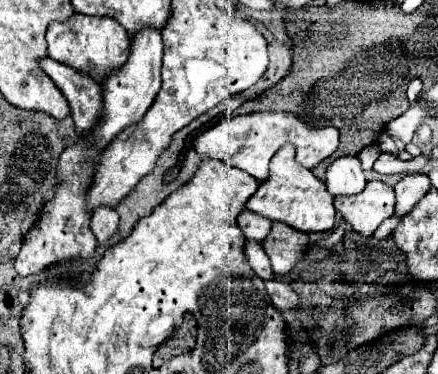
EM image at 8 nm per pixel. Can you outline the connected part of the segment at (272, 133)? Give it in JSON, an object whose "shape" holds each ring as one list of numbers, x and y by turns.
{"shape":[[253,112,245,116,225,118,219,124,197,134,195,150,203,158,221,158,231,166,245,170,247,174,251,174,255,180,261,182,269,174,267,168,271,156,285,142,291,142,297,148,297,160,311,170,313,166,317,166,321,160,329,158,335,152,339,144,339,130,335,126,323,126,323,128,313,126,291,112]]}

